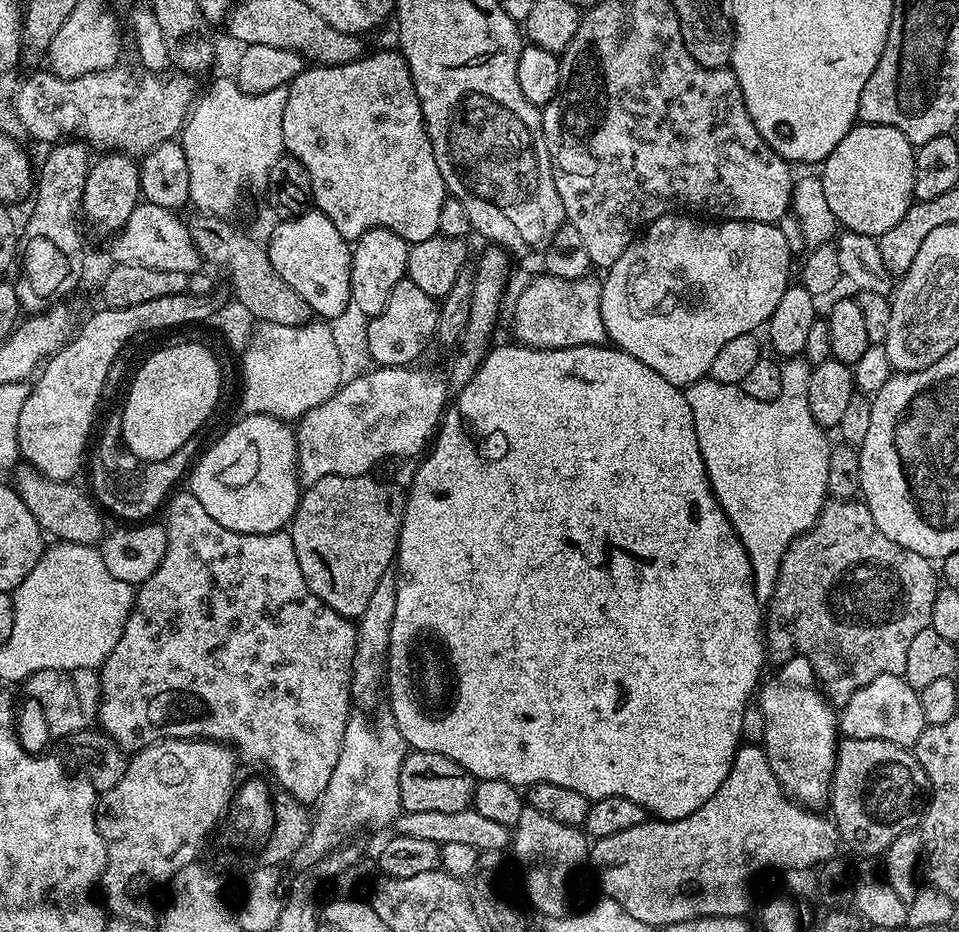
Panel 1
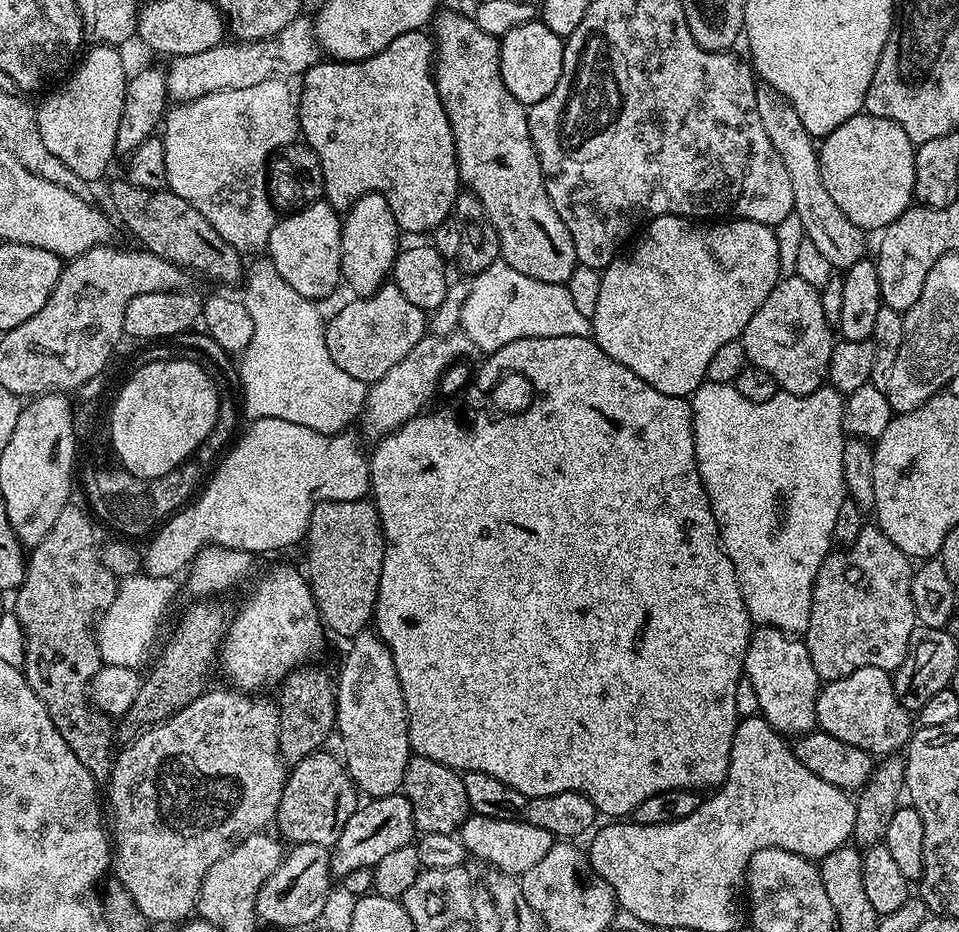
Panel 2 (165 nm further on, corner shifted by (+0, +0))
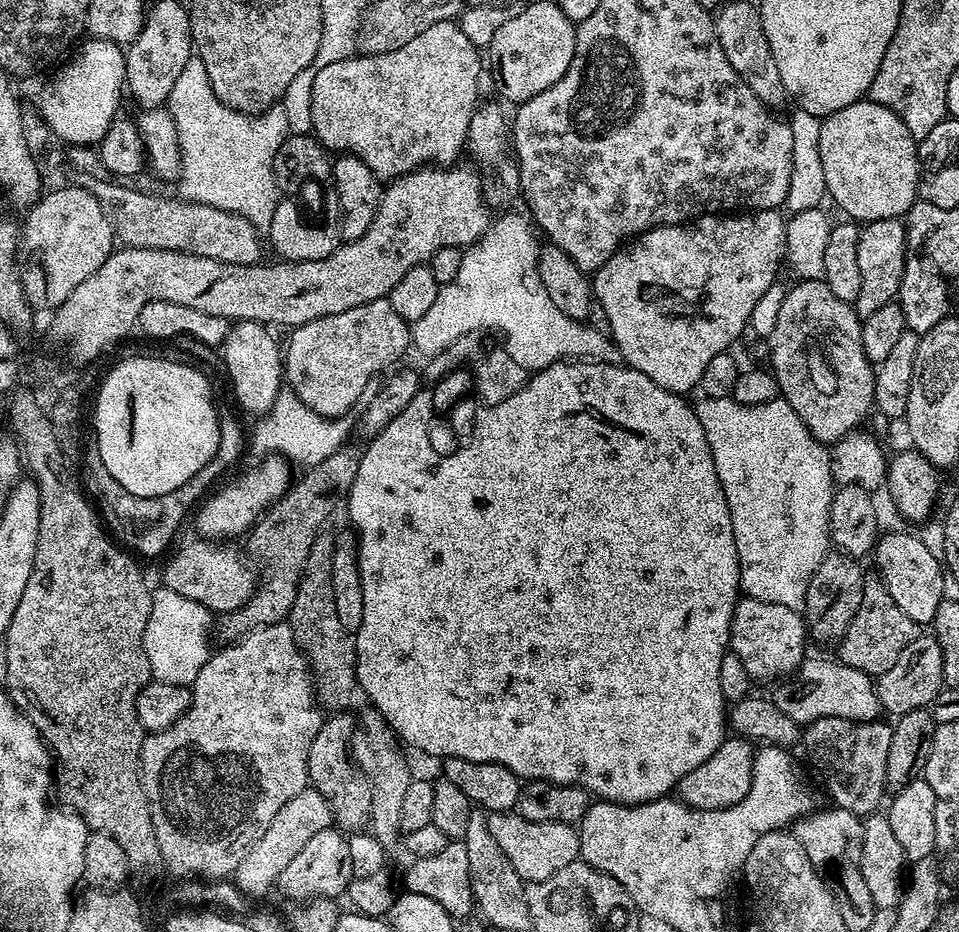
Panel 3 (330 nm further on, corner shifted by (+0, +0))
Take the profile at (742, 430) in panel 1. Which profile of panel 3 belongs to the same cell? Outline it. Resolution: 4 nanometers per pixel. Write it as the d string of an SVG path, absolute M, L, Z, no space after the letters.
M704 396L695 401L694 407L702 430L706 430L706 442L710 442L714 470L718 470L718 482L722 482L726 494L726 506L730 506L730 522L734 526L740 563L741 593L758 598L758 602L803 609L810 578L814 578L814 570L822 566L822 558L826 558L830 550L828 527L834 481L829 449L817 440L806 422L794 414L794 406L782 398L762 406L742 406L731 396Z

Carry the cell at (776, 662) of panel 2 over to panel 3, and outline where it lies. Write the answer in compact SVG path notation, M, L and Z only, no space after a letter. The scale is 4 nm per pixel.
M744 596L737 600L734 618L730 626L730 652L746 666L746 674L750 674L753 681L779 681L788 678L799 669L800 663L806 659L804 647L810 644L810 633L806 627L806 620L797 609L790 606L778 606L775 602L758 602L758 598Z

